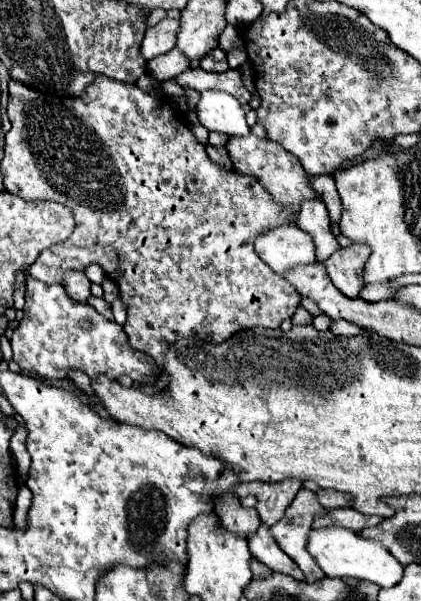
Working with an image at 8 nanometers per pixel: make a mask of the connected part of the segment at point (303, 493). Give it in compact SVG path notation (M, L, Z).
M300 489L292 505L286 509L284 517L270 527L270 535L280 545L280 549L296 561L296 565L306 575L306 583L314 583L324 577L320 567L316 567L316 561L306 551L306 539L308 531L312 529L312 519L318 515L322 505L318 505L312 491Z

